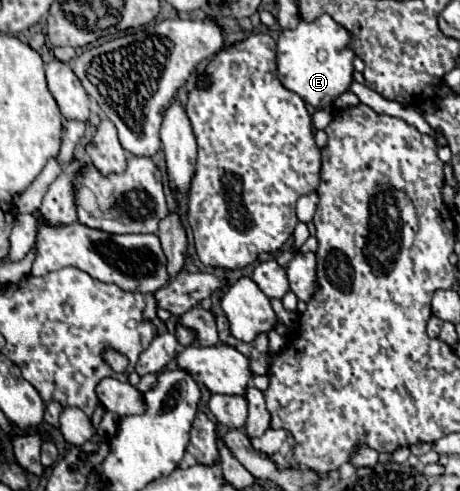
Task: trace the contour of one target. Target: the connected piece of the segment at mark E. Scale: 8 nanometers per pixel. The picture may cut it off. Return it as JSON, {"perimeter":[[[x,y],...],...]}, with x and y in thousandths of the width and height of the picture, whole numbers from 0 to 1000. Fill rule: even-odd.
{"perimeter":[[[696,33],[683,45],[652,45],[639,61],[613,61],[604,77],[604,159],[613,175],[643,187],[683,220],[717,216],[765,167],[770,106],[757,81],[757,65],[717,33]],[[696,102],[709,102],[709,126],[691,122]]]}

